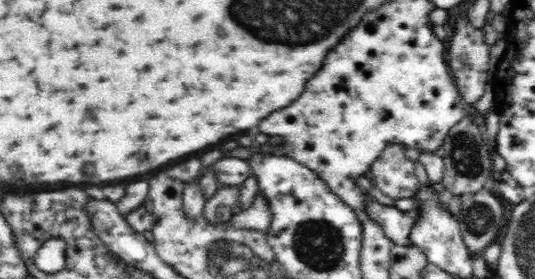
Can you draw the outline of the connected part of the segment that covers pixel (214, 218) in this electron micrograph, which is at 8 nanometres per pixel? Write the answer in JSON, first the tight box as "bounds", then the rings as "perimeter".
{"bounds":[202,184,242,225],"perimeter":[[[224,184],[219,187],[211,198],[206,199],[202,215],[215,225],[230,220],[234,216],[231,208],[238,202],[241,188],[242,185],[239,184]]]}

